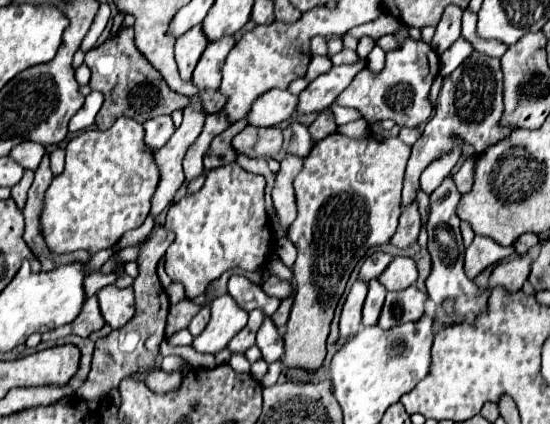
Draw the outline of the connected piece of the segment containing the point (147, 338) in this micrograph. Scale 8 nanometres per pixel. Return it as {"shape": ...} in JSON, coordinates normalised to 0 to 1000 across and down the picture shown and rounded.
{"shape":[[[289,535],[256,573],[253,606],[249,606],[253,649],[242,667],[249,738],[245,738],[242,757],[235,757],[227,771],[202,781],[195,795],[187,795],[173,809],[165,875],[162,875],[155,903],[140,917],[140,936],[173,941],[173,936],[195,932],[202,917],[209,917],[220,903],[220,894],[245,884],[245,880],[267,880],[278,866],[282,842],[289,837],[285,818],[300,800],[300,752],[304,752],[304,733],[307,733],[307,705],[285,653],[285,620],[300,601],[300,592],[315,573],[315,564],[318,564],[315,545]]]}

